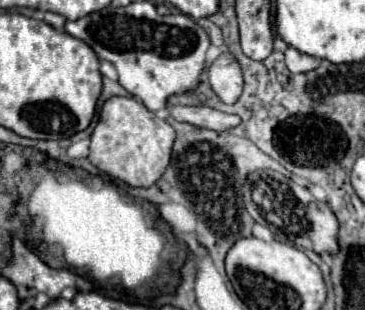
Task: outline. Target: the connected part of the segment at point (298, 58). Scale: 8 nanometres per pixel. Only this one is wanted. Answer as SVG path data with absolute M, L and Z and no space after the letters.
M288 47L286 49L286 67L292 71L292 73L306 73L306 71L312 71L314 67L318 67L320 59L318 57L310 57L306 53L300 53L298 49L294 47Z

